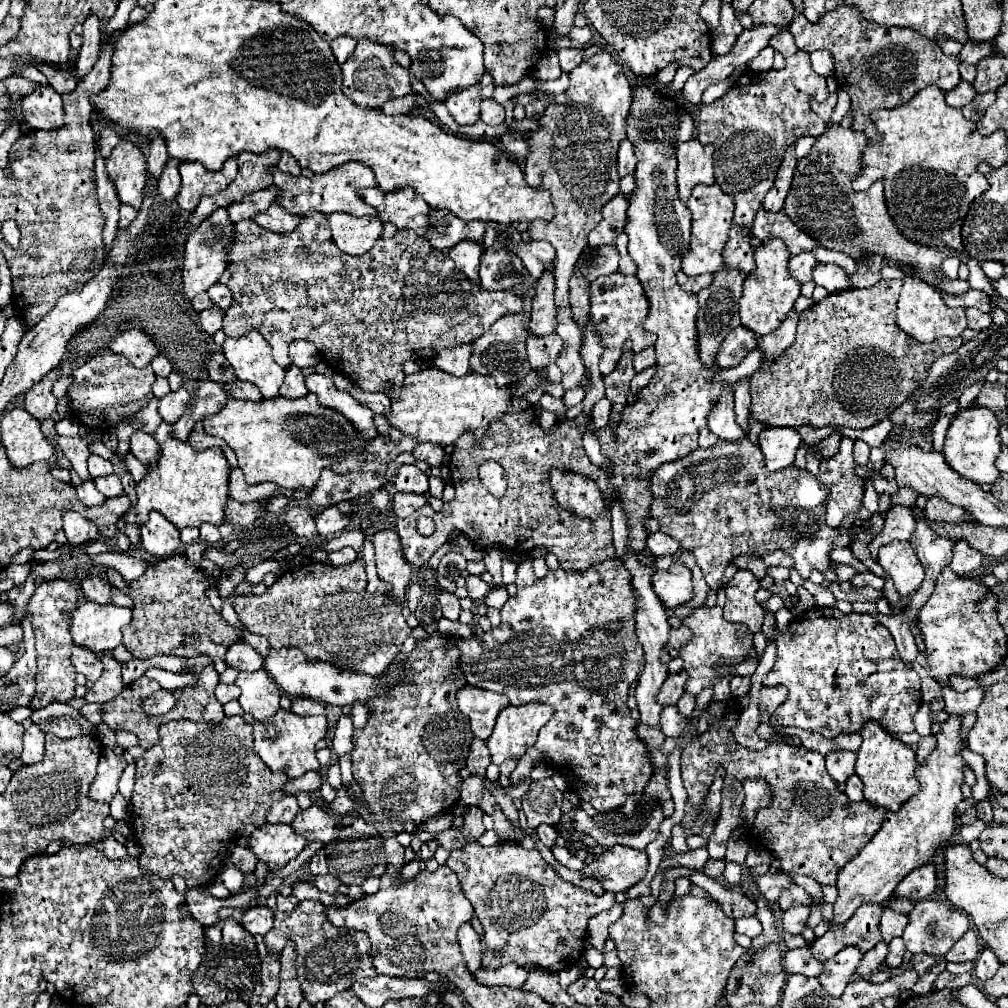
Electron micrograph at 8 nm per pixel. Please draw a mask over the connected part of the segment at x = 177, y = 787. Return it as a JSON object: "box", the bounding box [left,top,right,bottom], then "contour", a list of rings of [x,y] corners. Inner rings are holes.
{"box":[129,716,289,888],"contour":[[[229,716],[221,722],[191,722],[173,720],[159,726],[159,744],[145,750],[135,762],[135,790],[131,796],[129,826],[141,848],[139,864],[159,878],[173,878],[175,874],[187,880],[187,888],[211,884],[221,864],[235,846],[237,834],[245,826],[263,826],[265,816],[275,800],[289,796],[283,786],[289,776],[285,772],[271,772],[253,750],[253,730],[241,716]]]}

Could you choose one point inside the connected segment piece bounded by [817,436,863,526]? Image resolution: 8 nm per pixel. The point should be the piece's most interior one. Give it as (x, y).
(837, 473)

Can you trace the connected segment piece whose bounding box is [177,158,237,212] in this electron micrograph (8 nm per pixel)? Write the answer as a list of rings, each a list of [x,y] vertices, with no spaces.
[[[229,158],[219,172],[207,172],[197,162],[183,162],[179,166],[181,172],[181,192],[177,194],[177,202],[183,210],[193,212],[203,196],[213,196],[221,192],[237,174],[237,160]]]

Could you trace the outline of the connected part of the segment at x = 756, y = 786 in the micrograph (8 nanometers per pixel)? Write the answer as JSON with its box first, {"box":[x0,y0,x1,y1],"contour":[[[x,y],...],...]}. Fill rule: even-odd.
{"box":[741,780,771,824],"contour":[[[747,780],[747,782],[743,782],[743,788],[745,788],[745,802],[741,808],[741,820],[751,824],[755,810],[763,808],[771,800],[771,794],[769,794],[769,788],[763,780],[759,780],[759,782]]]}

